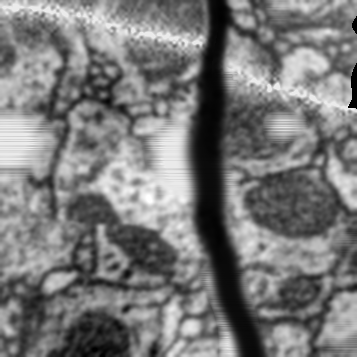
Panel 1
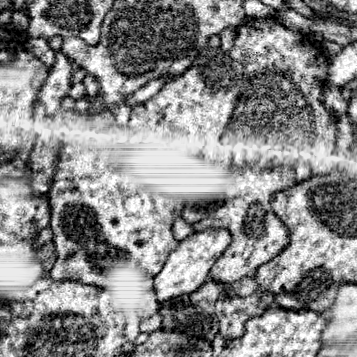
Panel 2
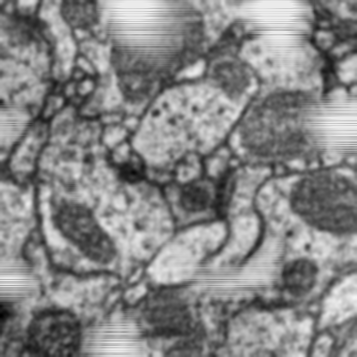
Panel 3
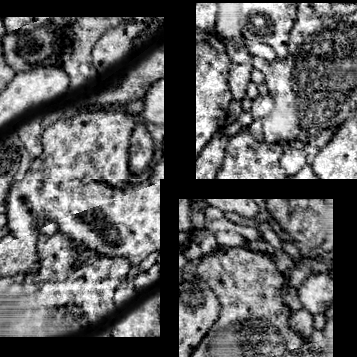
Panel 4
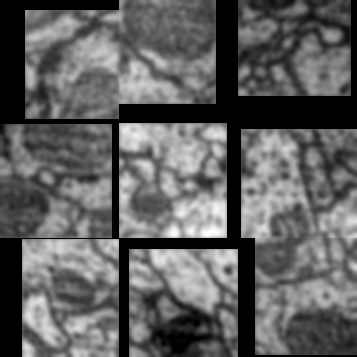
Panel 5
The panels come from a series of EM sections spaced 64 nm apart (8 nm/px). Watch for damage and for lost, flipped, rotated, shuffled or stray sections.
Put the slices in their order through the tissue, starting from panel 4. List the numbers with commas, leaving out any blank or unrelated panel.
4, 3, 1, 2, 5

